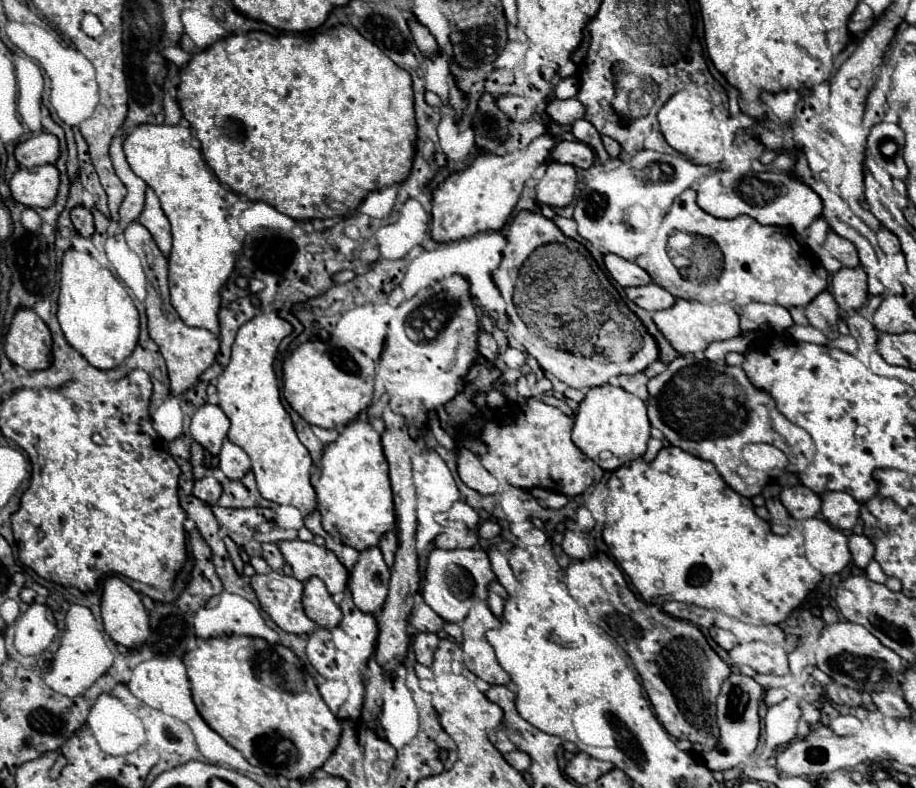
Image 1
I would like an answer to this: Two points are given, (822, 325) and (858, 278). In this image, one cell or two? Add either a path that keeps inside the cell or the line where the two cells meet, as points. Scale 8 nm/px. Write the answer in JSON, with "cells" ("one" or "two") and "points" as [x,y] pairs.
{"cells":"two","points":[[829,289],[831,290],[832,296],[835,298],[835,301],[837,301],[837,303],[839,304],[840,309]]}

